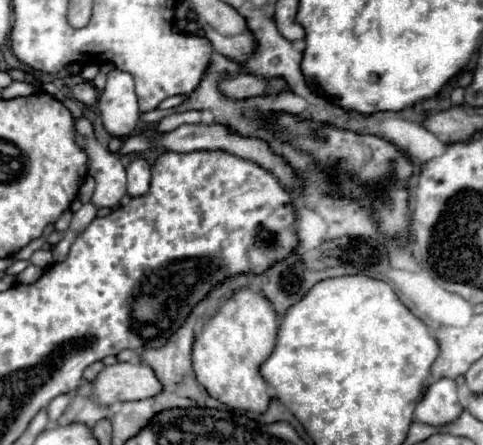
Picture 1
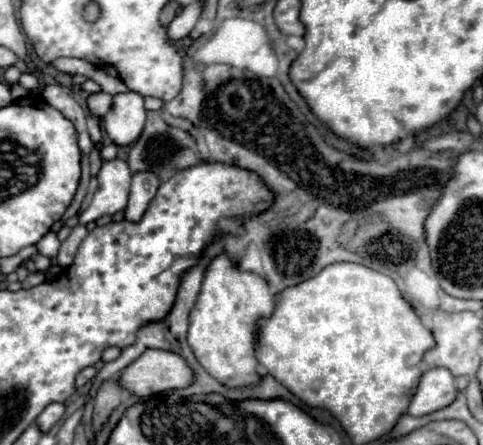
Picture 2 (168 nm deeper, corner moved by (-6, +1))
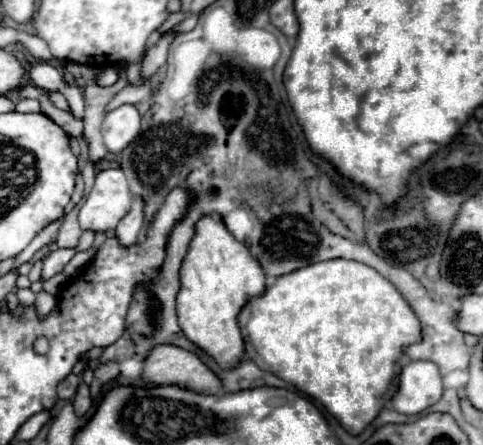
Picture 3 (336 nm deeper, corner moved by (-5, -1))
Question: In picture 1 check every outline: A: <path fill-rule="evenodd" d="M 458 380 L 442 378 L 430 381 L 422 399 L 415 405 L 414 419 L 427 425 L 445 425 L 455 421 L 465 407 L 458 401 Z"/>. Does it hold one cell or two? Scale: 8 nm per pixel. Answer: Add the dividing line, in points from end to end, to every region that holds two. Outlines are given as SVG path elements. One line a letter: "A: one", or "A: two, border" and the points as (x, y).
A: one

